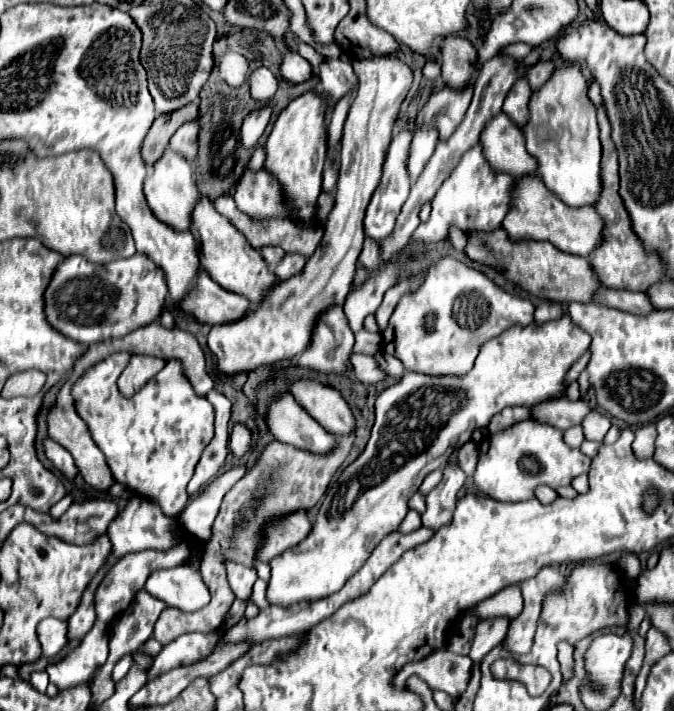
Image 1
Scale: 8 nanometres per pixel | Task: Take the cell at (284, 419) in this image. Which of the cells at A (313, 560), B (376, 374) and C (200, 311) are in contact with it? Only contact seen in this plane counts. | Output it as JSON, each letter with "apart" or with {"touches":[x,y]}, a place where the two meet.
{"A":"apart","B":"apart","C":"apart"}

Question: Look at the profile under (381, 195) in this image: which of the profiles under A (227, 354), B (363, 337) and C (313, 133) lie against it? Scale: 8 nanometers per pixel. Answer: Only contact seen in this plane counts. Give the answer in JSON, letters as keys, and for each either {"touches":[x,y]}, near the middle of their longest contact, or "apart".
{"A":{"touches":[376,187]},"B":"apart","C":"apart"}

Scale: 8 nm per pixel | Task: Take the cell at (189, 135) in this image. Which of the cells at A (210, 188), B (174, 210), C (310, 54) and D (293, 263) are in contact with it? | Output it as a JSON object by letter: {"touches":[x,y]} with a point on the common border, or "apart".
{"A":{"touches":[197,142]},"B":{"touches":[181,155]},"C":"apart","D":"apart"}

